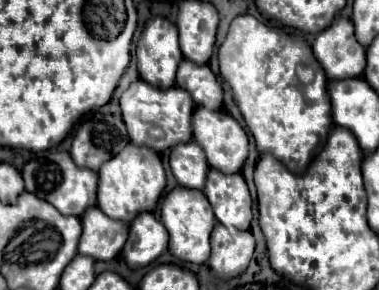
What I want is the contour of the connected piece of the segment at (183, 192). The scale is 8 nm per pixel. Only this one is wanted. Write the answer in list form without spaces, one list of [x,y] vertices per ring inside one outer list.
[[[175,187],[161,205],[161,221],[169,231],[169,251],[181,259],[195,265],[201,265],[209,259],[209,239],[215,225],[213,209],[199,189],[187,189],[187,187]]]

